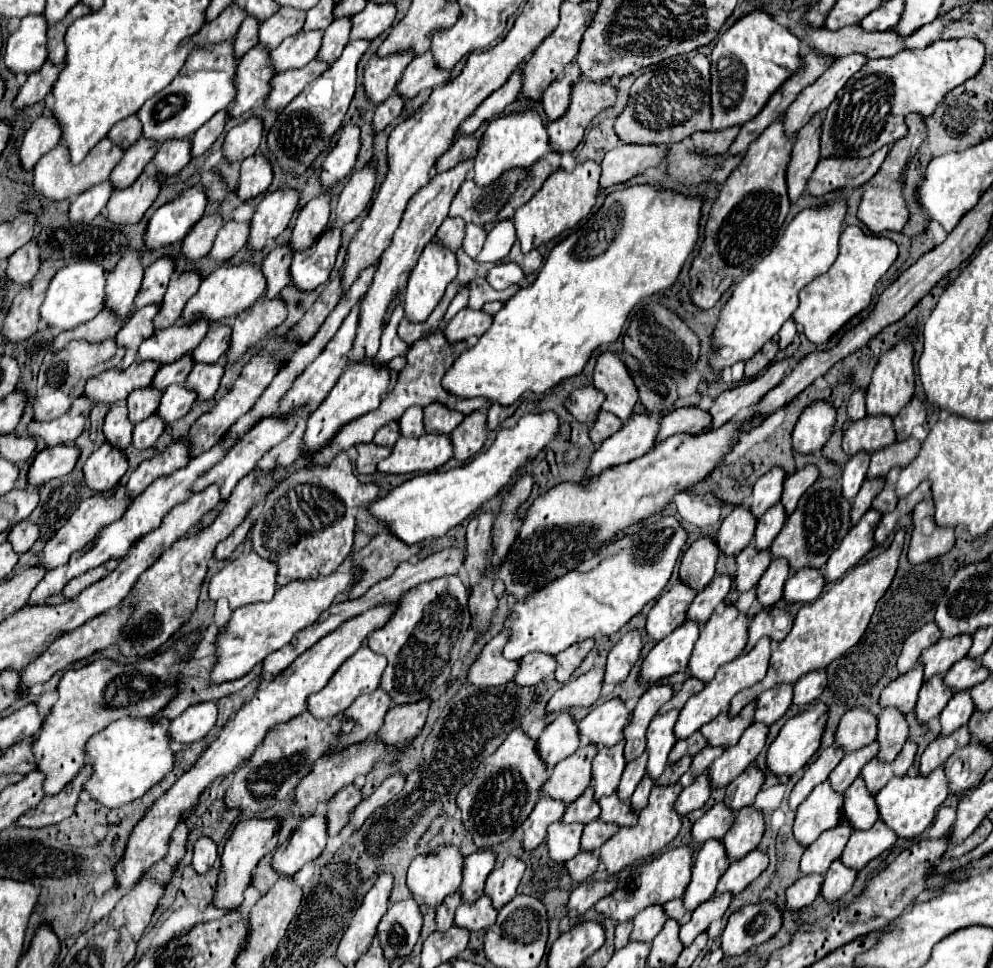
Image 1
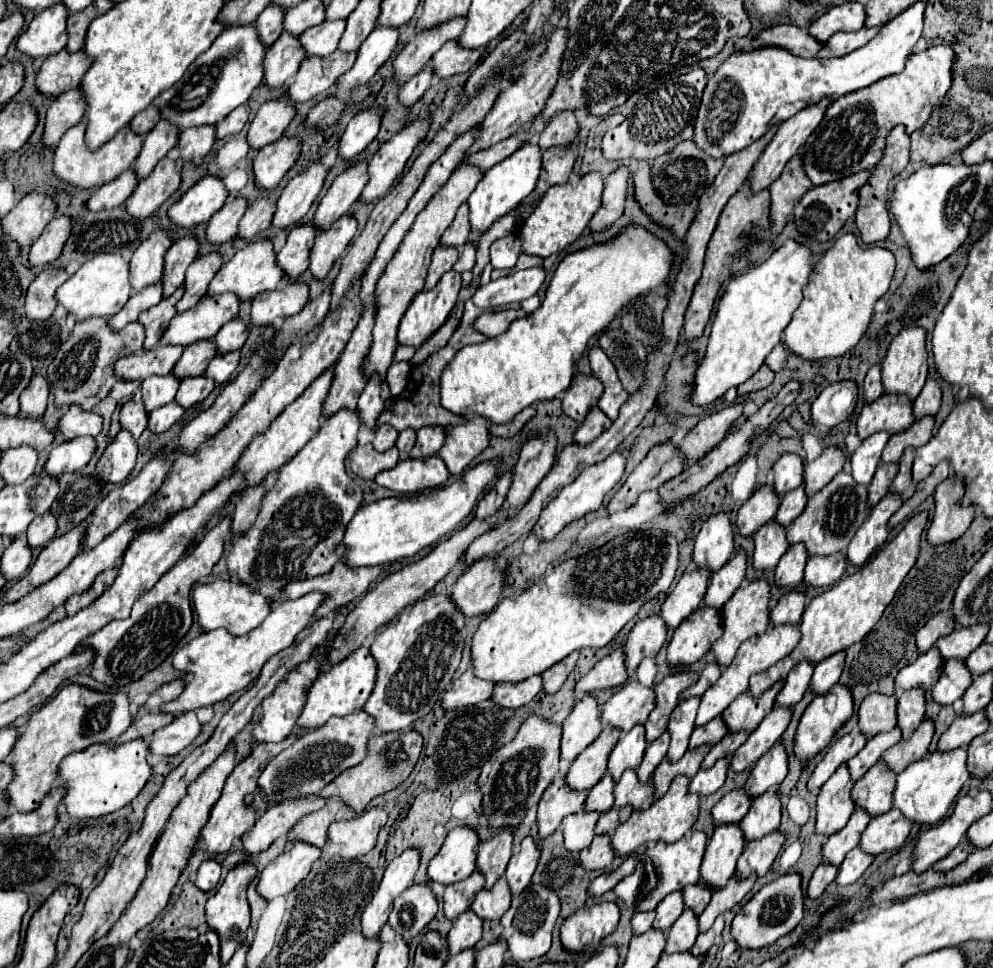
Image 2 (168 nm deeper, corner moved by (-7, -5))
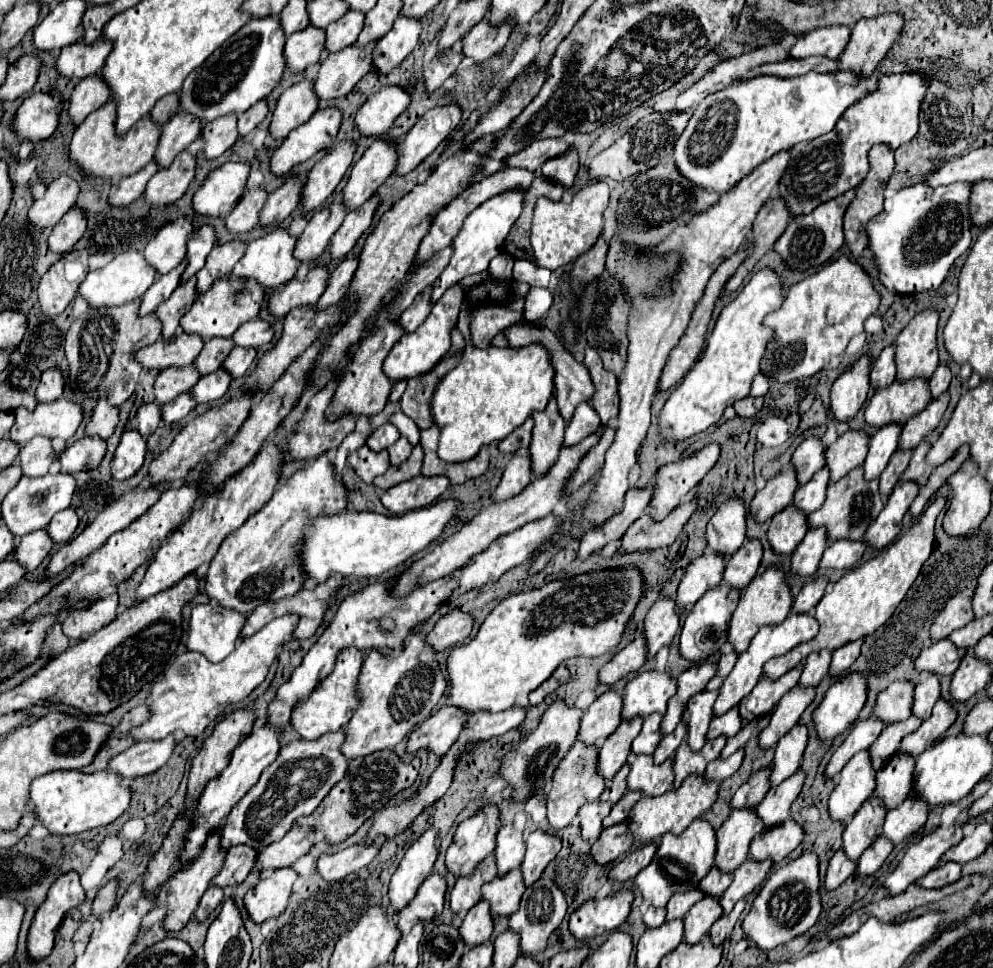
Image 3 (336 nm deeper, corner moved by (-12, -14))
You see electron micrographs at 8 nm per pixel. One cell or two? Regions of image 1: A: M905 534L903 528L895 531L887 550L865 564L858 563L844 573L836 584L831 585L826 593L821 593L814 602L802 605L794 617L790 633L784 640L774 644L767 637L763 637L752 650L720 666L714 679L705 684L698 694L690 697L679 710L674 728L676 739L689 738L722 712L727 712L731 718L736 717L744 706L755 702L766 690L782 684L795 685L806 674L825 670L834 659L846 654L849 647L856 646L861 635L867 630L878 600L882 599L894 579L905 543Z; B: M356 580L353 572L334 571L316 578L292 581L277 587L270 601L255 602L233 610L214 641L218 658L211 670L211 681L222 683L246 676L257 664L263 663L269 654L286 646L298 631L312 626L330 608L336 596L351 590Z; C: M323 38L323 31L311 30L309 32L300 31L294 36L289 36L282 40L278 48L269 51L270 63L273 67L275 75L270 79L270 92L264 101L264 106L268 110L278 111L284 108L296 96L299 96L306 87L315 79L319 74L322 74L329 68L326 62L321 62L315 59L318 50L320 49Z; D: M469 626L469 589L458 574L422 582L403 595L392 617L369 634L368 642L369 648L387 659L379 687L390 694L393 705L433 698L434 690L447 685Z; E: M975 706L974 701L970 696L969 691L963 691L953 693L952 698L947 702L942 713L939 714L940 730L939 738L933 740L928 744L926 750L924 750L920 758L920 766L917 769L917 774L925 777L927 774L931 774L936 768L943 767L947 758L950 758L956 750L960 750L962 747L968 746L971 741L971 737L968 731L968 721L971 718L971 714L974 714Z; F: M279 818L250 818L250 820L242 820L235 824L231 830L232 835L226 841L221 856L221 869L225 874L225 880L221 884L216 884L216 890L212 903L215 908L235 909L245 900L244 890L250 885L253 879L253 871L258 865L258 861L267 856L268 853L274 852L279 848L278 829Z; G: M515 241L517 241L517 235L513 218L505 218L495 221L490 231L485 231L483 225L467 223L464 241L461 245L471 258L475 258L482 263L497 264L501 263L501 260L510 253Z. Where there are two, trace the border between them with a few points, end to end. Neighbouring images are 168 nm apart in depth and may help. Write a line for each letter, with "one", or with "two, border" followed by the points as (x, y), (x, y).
A: two, border (774, 644), (764, 677), (756, 684), (742, 689), (730, 701), (727, 711)
B: one
C: two, border (315, 59), (301, 67), (275, 73)
D: one
E: two, border (966, 725), (961, 725), (952, 733), (938, 738)
F: one
G: two, border (489, 231), (482, 249), (475, 258)

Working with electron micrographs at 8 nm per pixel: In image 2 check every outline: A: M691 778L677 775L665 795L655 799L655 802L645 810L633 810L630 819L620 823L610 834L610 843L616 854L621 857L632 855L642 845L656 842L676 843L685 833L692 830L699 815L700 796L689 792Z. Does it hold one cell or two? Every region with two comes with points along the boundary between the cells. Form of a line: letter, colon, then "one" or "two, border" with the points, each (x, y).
A: one

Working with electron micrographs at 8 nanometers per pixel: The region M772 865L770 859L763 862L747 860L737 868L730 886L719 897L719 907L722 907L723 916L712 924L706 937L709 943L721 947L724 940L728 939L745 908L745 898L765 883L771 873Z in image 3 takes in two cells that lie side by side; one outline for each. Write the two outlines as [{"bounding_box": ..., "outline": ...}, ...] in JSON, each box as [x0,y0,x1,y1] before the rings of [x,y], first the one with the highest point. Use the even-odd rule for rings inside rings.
[{"bounding_box":[719,859,772,915],"outline":[[[770,859],[763,862],[747,860],[745,864],[737,868],[737,871],[733,873],[730,886],[719,897],[719,907],[722,907],[723,915],[730,915],[740,899],[745,899],[765,883],[771,873],[772,865]]]},{"bounding_box":[706,899,746,947],"outline":[[[740,899],[740,901],[735,904],[732,912],[730,912],[730,915],[723,915],[712,924],[706,937],[709,943],[712,943],[715,947],[721,947],[724,940],[726,940],[726,938],[728,939],[728,935],[733,931],[736,921],[741,916],[745,905],[746,899]]]}]

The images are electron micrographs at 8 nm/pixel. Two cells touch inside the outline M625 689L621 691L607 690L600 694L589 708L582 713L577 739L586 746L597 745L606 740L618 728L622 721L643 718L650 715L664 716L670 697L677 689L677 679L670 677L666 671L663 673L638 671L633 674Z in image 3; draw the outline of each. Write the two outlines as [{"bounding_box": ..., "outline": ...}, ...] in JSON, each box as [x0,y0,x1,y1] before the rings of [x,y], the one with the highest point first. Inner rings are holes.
[{"bounding_box":[621,671,677,721],"outline":[[[638,671],[633,674],[623,693],[621,718],[623,721],[650,715],[664,716],[670,697],[677,689],[677,679],[663,673]]]},{"bounding_box":[577,690,622,746],"outline":[[[607,690],[582,713],[577,739],[586,746],[606,740],[622,723],[622,691]]]}]

